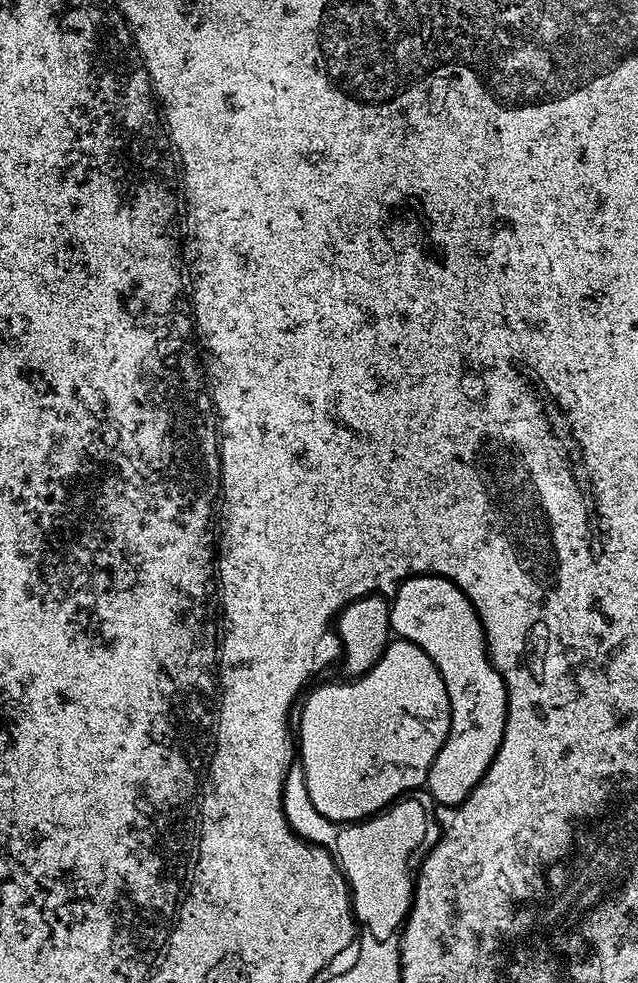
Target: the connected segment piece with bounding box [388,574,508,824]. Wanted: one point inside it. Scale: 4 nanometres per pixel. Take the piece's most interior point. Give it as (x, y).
(431, 612)

